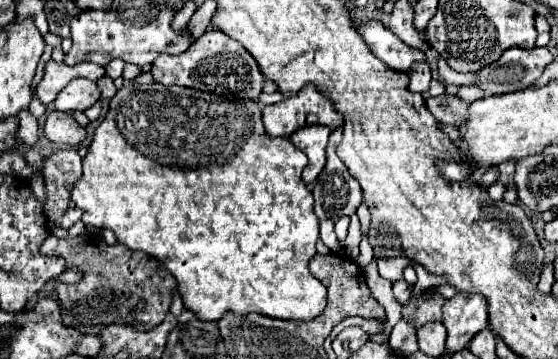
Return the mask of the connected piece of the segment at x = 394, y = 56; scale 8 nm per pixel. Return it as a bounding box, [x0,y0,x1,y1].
[359,20,425,72]

